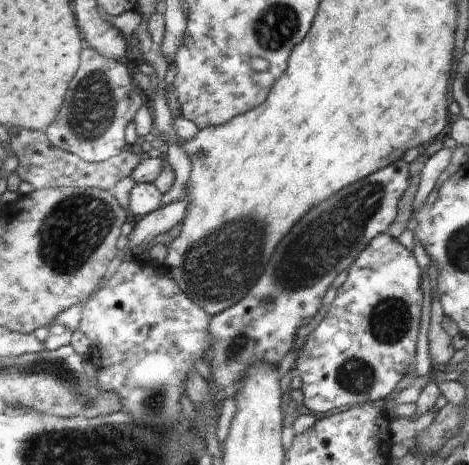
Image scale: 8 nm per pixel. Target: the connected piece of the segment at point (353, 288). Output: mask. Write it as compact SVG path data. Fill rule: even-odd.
M388 233L377 234L371 242L365 246L363 252L355 259L349 268L347 280L338 288L335 299L327 308L325 317L320 324L307 336L305 344L300 350L299 360L292 370L293 375L299 375L301 378L301 392L304 394L304 406L315 412L315 414L327 414L331 410L337 410L341 406L355 406L363 403L372 403L375 400L387 398L396 389L398 383L406 375L410 364L415 363L415 348L417 346L417 335L419 334L419 325L421 322L421 305L423 304L423 290L421 289L422 279L421 268L417 264L417 260L413 257L411 250L399 243L396 238L393 238Z

